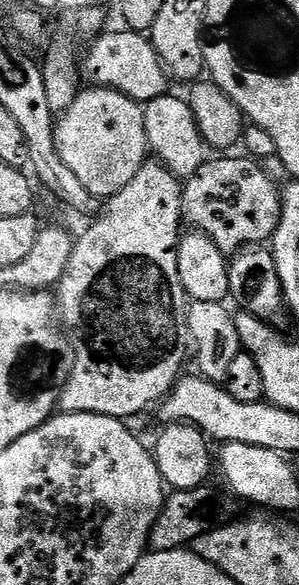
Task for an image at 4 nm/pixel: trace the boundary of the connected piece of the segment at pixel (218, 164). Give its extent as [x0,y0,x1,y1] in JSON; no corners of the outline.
[183,156,283,256]

